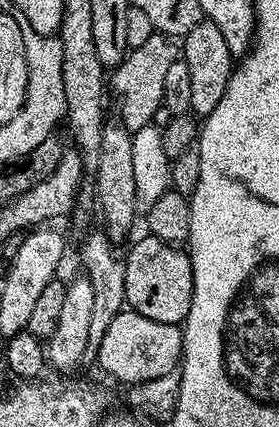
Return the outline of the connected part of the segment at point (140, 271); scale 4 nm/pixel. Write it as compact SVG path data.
M148 234L130 250L125 261L125 299L128 307L151 322L180 325L193 305L193 264L188 251Z

